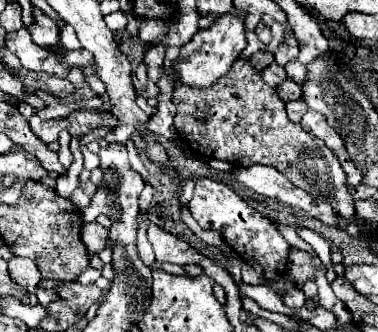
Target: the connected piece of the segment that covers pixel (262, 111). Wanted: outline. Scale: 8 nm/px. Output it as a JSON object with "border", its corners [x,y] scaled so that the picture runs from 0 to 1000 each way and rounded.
{"border":[[[630,175],[614,205],[603,211],[603,223],[593,223],[593,235],[571,241],[571,253],[561,253],[561,265],[466,265],[455,283],[455,307],[466,319],[466,349],[460,349],[460,386],[466,398],[481,410],[481,422],[492,422],[492,434],[503,440],[503,452],[524,470],[545,470],[545,476],[582,476],[614,500],[667,500],[667,494],[709,494],[735,506],[772,554],[804,566],[810,578],[825,578],[825,590],[836,596],[862,596],[868,614],[878,614],[878,627],[889,633],[894,651],[942,669],[942,627],[937,627],[937,602],[915,566],[915,530],[905,500],[894,494],[889,470],[878,452],[862,446],[862,434],[841,416],[831,416],[825,404],[804,398],[804,386],[794,373],[778,373],[762,361],[757,331],[751,331],[751,307],[735,295],[730,271],[714,265],[688,223],[677,223],[677,211],[661,199],[661,187],[651,175]]]}

